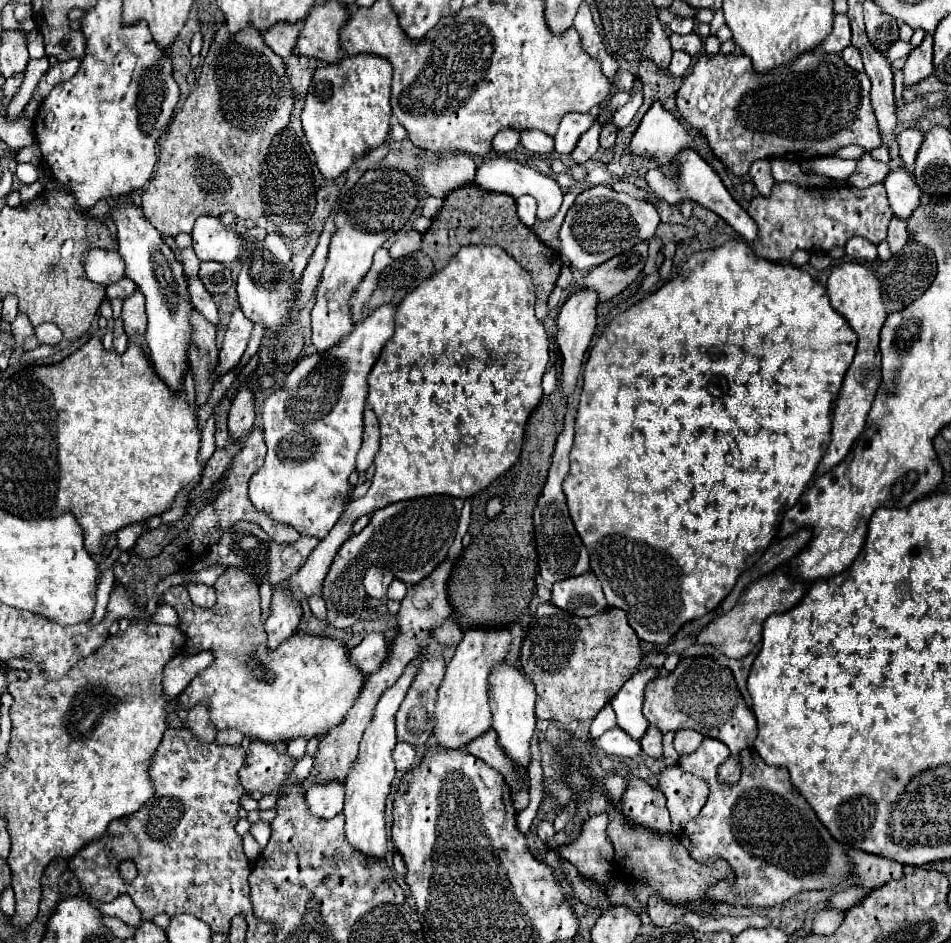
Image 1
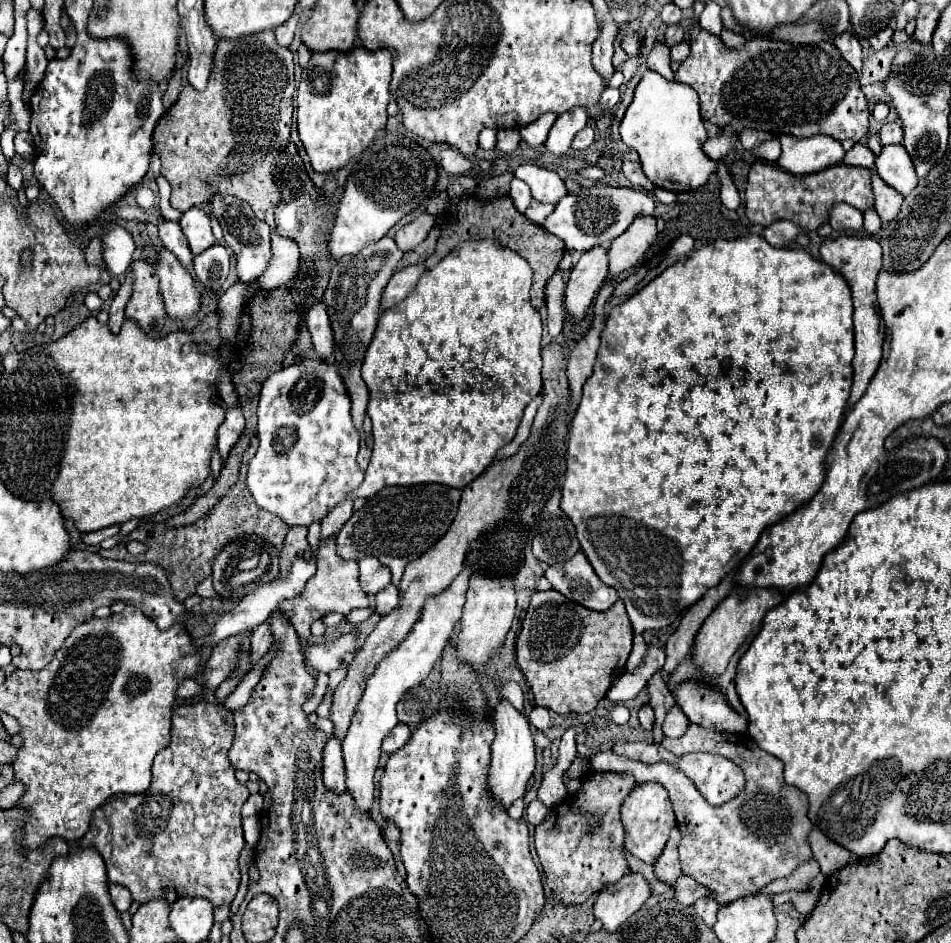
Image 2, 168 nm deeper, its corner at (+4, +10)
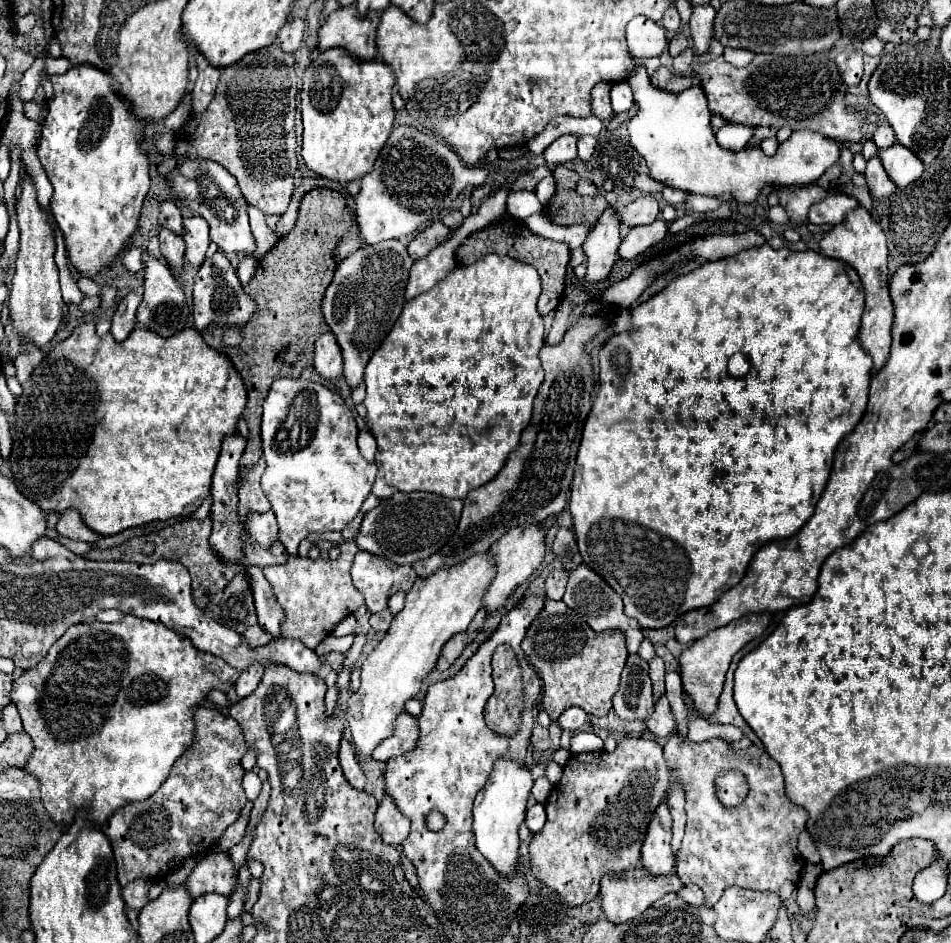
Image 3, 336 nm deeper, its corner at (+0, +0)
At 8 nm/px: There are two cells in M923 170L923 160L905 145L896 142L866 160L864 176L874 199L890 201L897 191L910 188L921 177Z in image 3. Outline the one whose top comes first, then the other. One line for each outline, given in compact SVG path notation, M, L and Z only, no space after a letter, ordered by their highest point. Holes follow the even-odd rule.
M898 142L891 147L880 149L878 155L883 168L885 168L899 192L904 191L905 188L910 188L910 185L915 183L923 173L923 160Z
M879 155L866 160L864 173L870 195L876 200L890 201L890 197L897 193L898 188L883 168Z

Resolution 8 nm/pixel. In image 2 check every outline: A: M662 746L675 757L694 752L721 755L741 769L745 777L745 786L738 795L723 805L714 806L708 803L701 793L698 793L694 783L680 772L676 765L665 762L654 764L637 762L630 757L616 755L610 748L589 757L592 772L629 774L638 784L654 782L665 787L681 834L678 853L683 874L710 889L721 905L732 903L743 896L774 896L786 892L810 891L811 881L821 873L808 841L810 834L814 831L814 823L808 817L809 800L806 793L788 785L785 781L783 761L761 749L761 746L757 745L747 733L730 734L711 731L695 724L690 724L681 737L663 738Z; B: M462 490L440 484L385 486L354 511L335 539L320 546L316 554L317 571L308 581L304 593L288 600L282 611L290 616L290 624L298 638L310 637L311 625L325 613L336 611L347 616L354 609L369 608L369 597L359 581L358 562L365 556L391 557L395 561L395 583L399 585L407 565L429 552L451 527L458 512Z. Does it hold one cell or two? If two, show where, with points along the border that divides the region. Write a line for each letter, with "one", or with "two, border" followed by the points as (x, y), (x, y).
A: two, border (813, 860), (801, 863), (790, 874), (776, 878), (758, 889), (755, 894)
B: two, border (335, 539), (336, 552), (342, 558), (352, 559), (357, 562)

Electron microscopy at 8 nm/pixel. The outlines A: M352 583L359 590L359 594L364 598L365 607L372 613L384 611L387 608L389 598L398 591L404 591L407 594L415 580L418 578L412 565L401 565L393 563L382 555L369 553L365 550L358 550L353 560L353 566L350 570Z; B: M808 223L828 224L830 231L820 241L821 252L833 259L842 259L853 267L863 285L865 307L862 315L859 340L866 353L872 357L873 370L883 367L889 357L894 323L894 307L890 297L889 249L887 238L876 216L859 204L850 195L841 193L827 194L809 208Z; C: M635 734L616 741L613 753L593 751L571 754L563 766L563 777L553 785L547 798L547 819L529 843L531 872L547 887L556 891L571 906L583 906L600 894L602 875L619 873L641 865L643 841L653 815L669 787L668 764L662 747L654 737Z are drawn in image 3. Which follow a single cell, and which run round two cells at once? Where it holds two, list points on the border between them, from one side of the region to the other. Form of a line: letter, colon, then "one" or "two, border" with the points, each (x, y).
A: one
B: two, border (859, 205), (851, 210), (840, 222), (831, 227)
C: one

